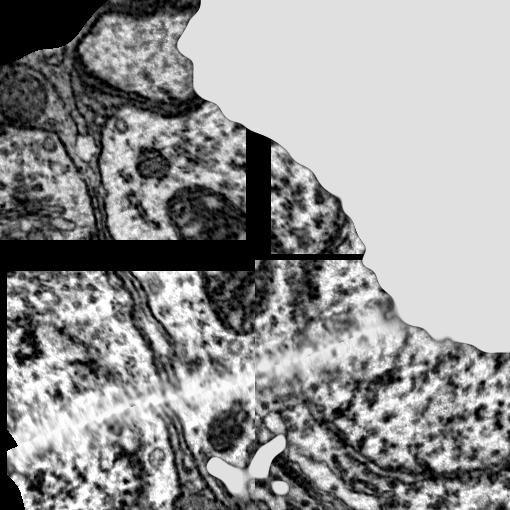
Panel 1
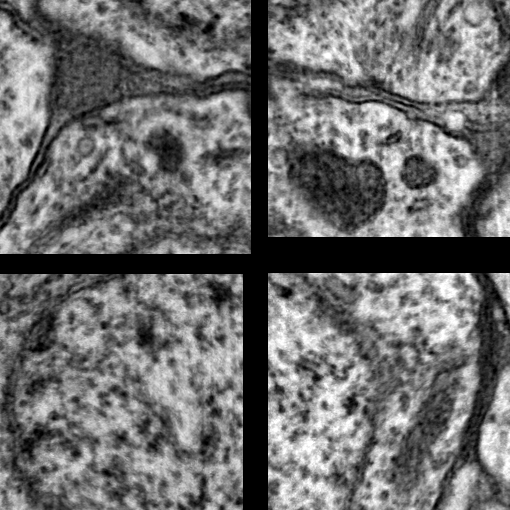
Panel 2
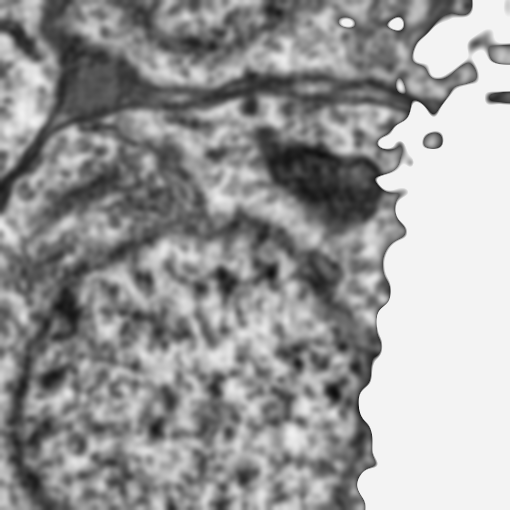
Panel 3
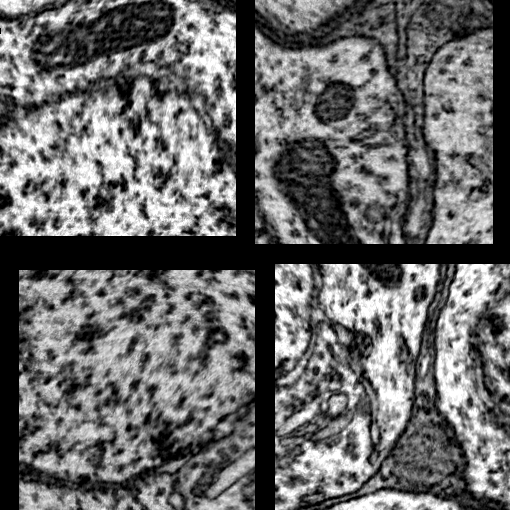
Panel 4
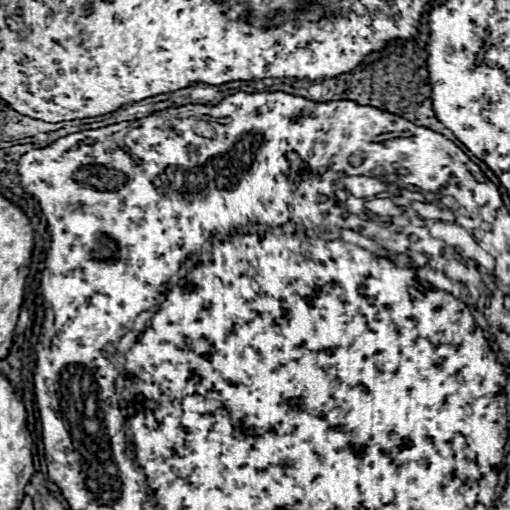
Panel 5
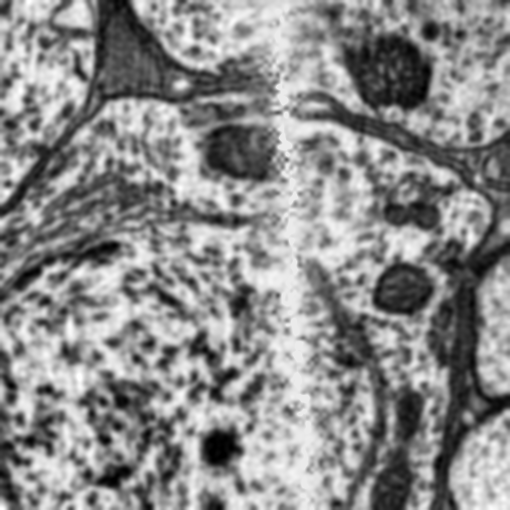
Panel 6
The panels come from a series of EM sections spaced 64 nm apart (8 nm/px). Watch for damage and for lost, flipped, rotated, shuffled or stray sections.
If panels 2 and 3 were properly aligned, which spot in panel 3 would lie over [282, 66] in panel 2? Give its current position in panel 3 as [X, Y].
[266, 85]

